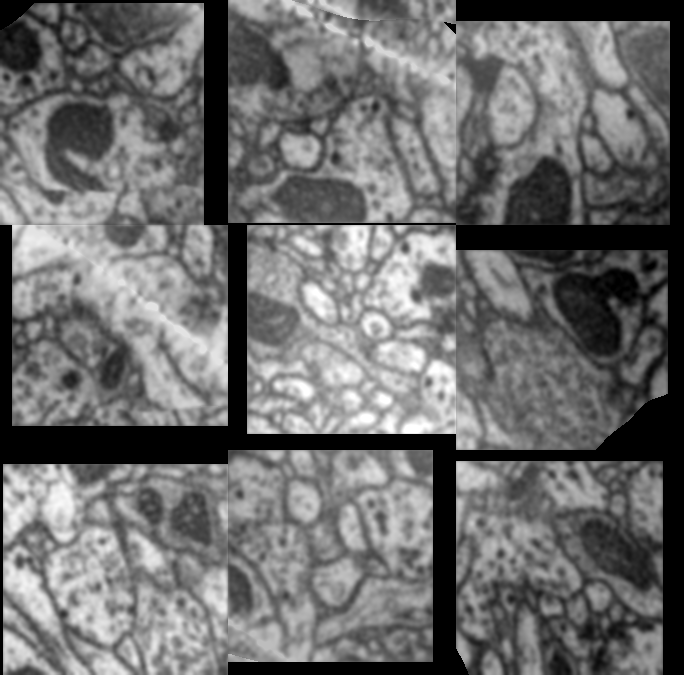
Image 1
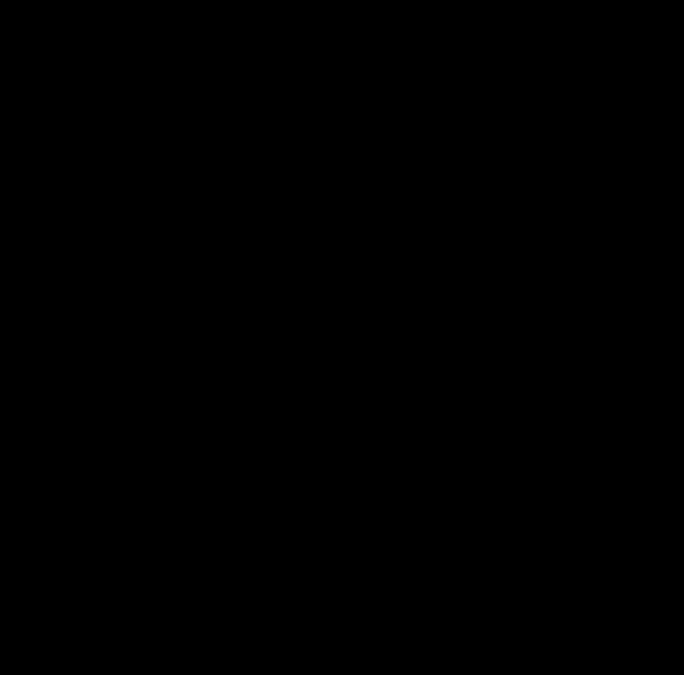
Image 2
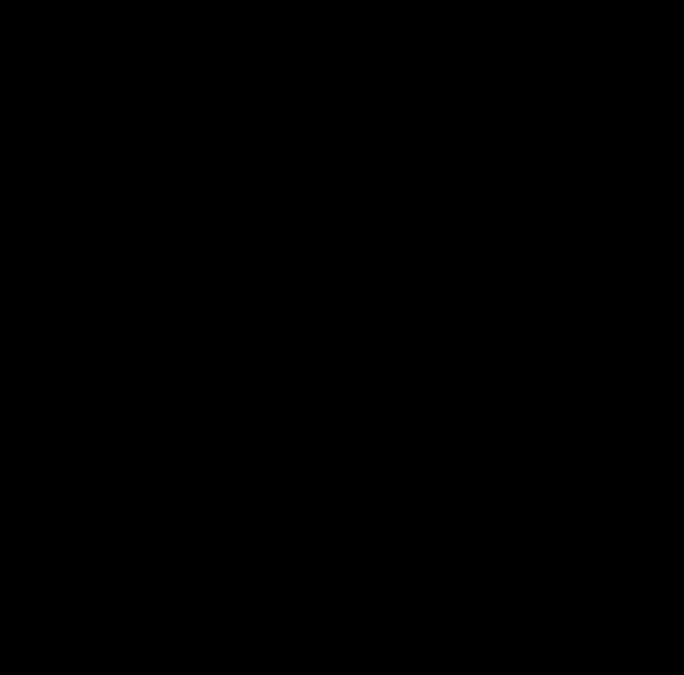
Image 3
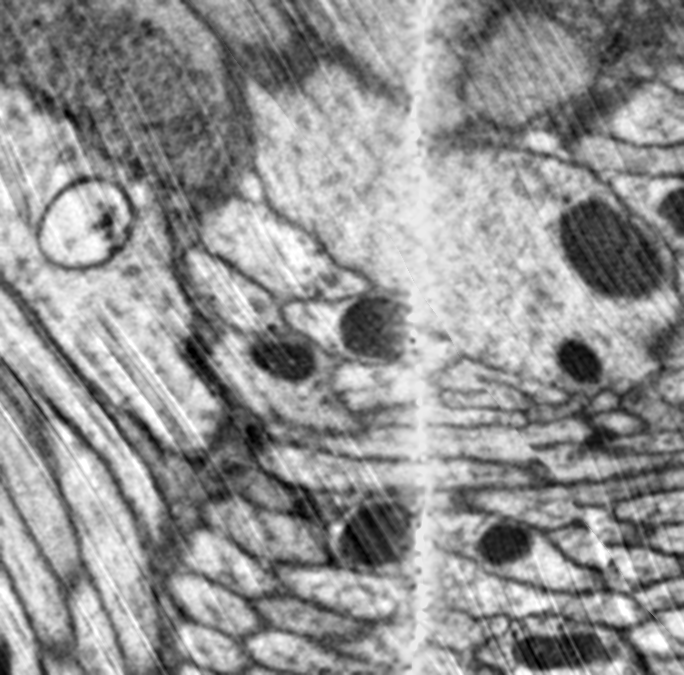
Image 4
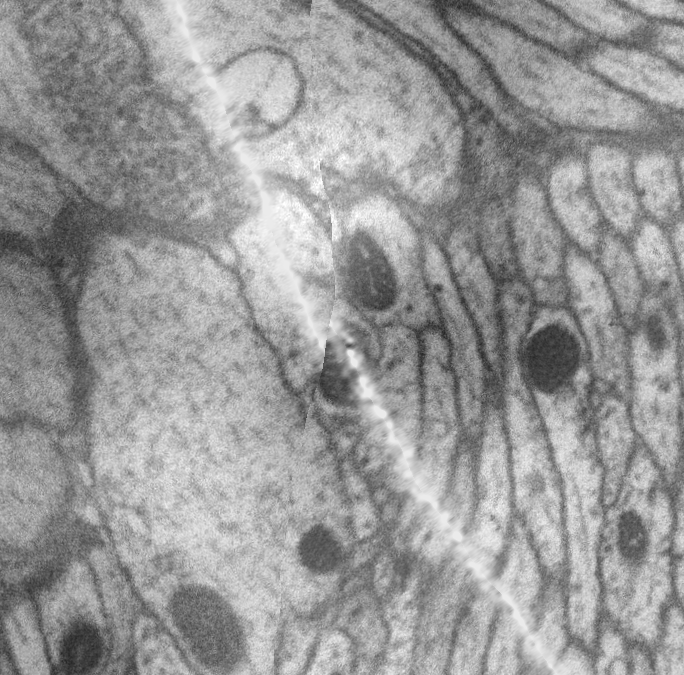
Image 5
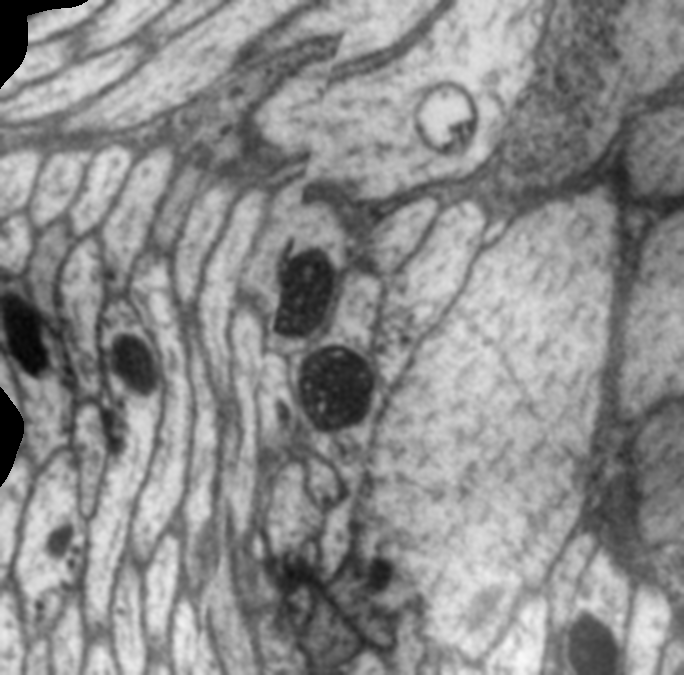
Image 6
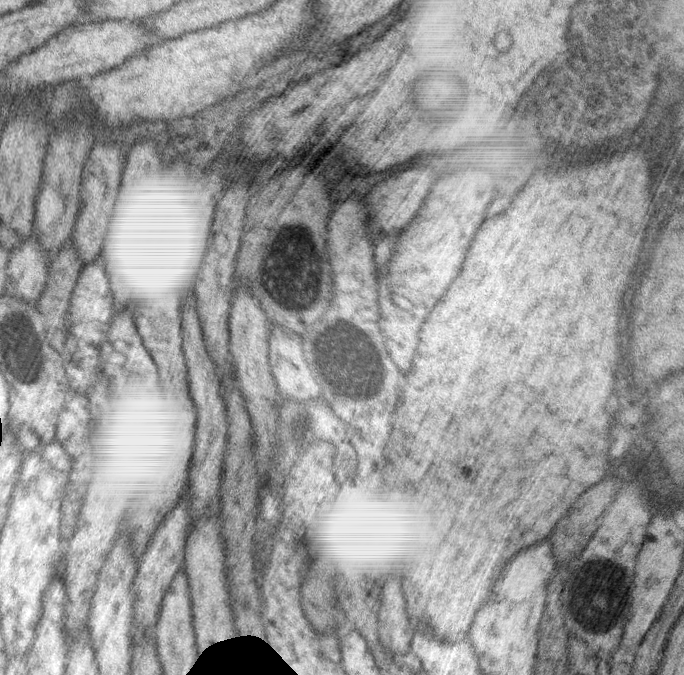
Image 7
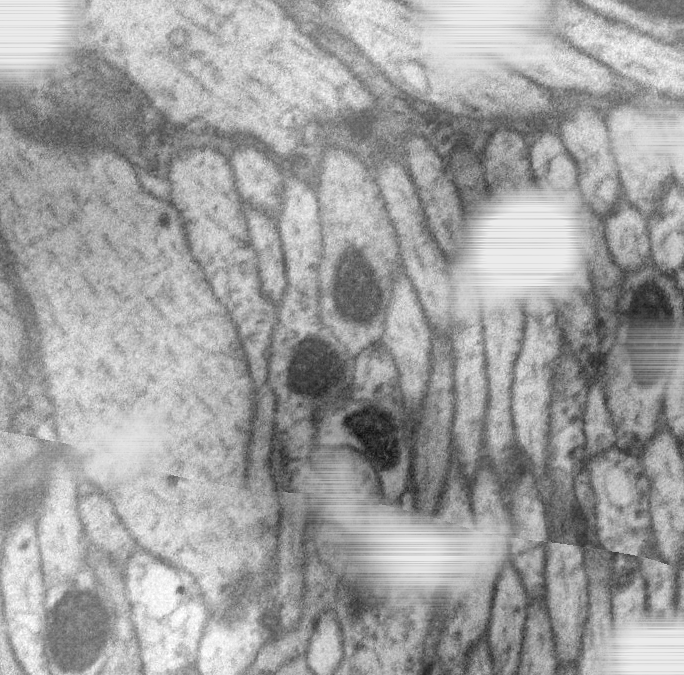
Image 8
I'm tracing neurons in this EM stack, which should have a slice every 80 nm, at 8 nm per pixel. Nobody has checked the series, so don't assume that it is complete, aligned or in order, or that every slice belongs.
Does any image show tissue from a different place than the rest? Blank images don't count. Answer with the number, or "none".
1

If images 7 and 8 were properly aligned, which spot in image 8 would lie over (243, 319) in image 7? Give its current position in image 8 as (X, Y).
(417, 333)

